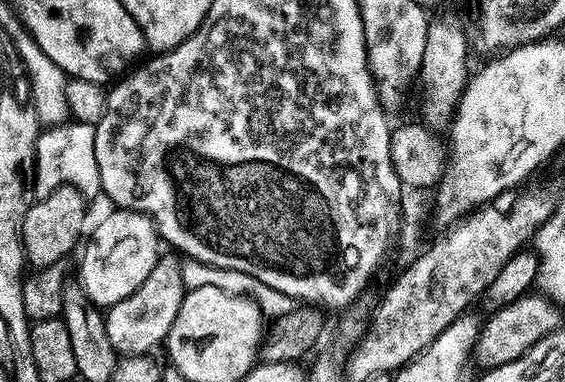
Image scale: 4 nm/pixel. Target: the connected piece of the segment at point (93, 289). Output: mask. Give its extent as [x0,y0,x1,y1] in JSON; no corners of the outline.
[78,208,162,308]

